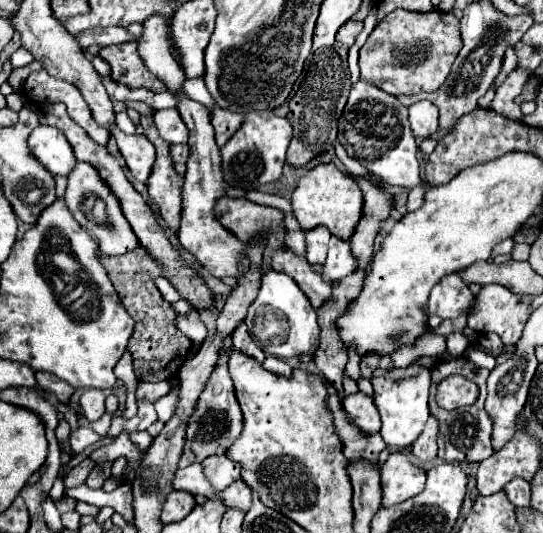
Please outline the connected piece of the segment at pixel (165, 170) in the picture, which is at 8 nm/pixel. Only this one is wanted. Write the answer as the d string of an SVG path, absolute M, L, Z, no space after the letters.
M142 115L140 125L146 129L146 137L148 141L156 147L156 163L152 167L152 173L146 181L148 193L150 197L156 201L156 205L160 207L160 215L166 221L168 227L172 227L172 231L178 231L180 227L180 193L182 193L182 183L184 177L176 173L174 163L170 159L170 145L158 135L158 129L154 125L152 115Z

